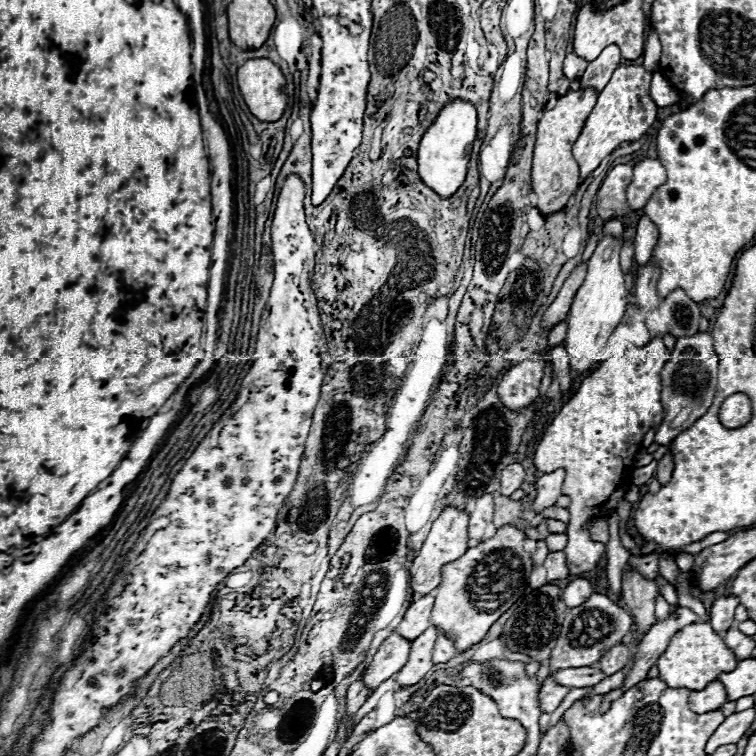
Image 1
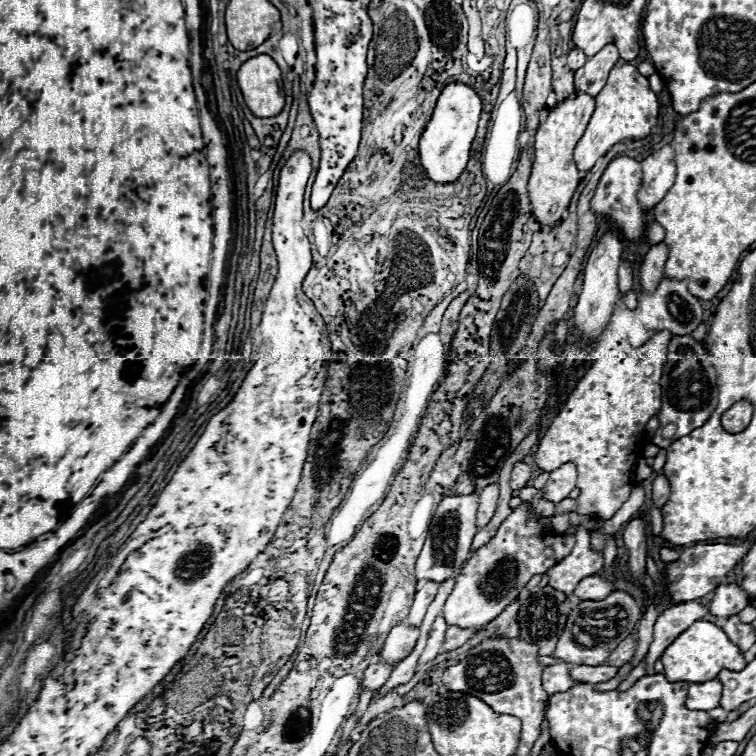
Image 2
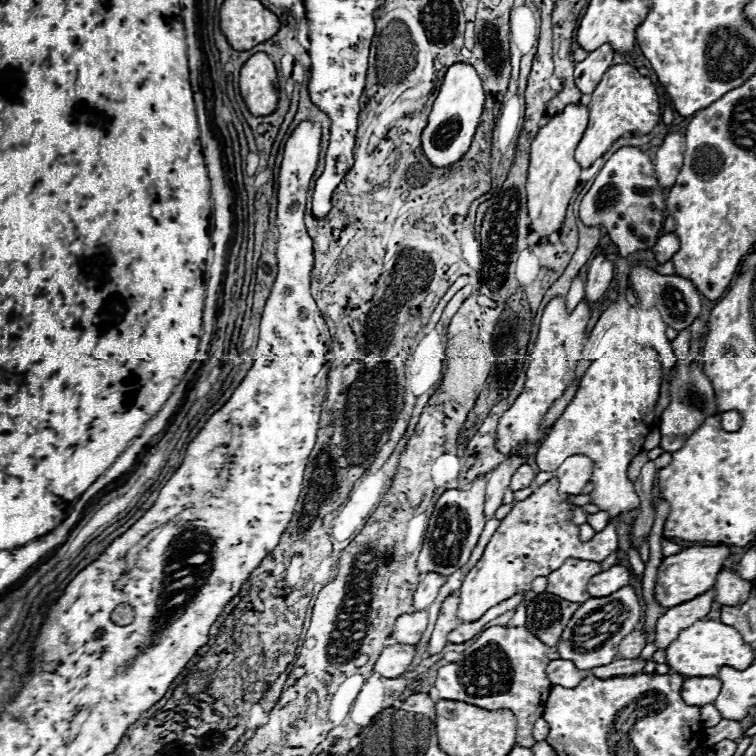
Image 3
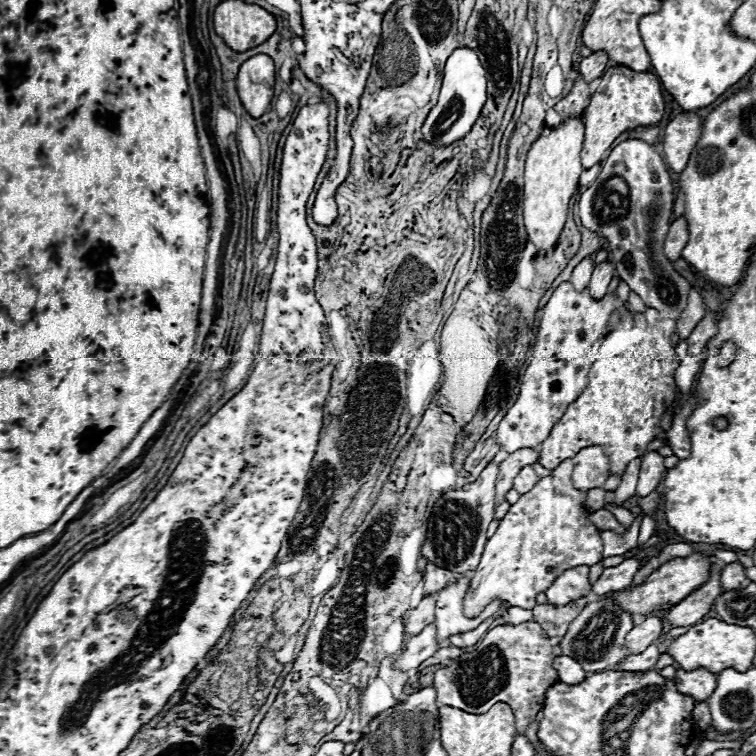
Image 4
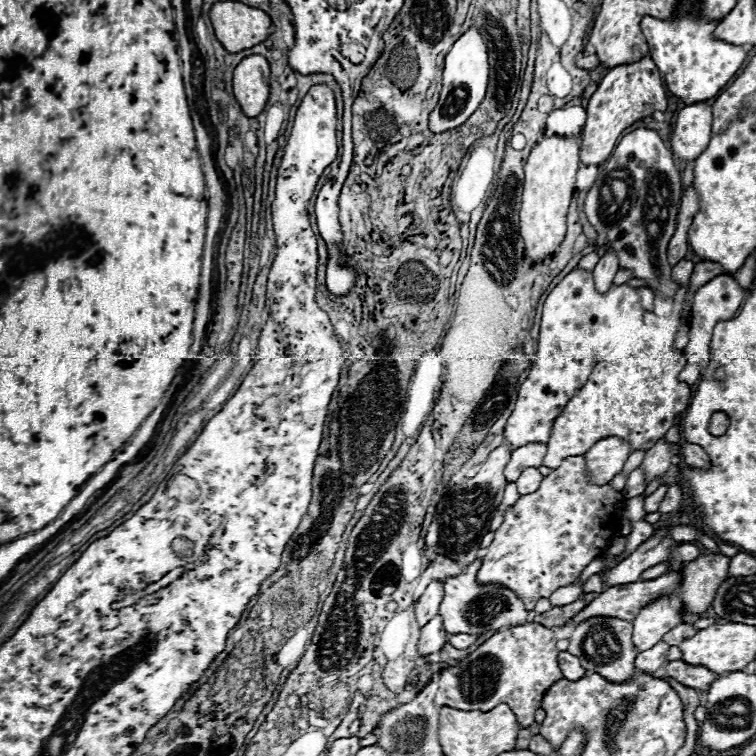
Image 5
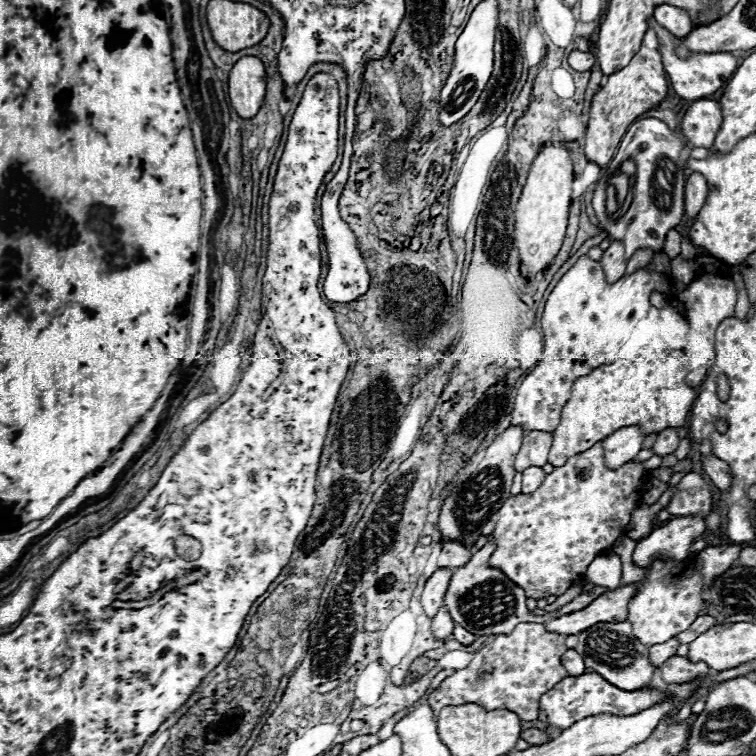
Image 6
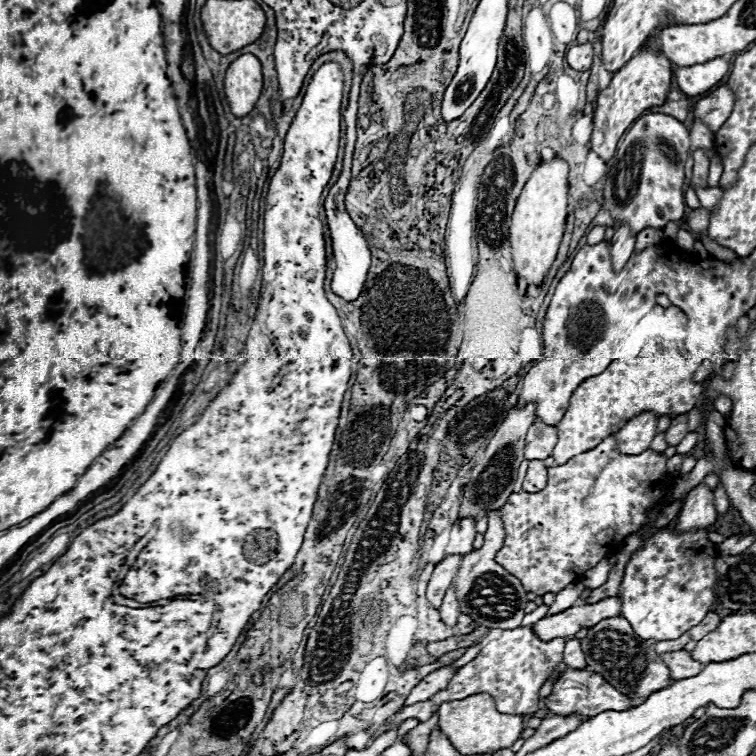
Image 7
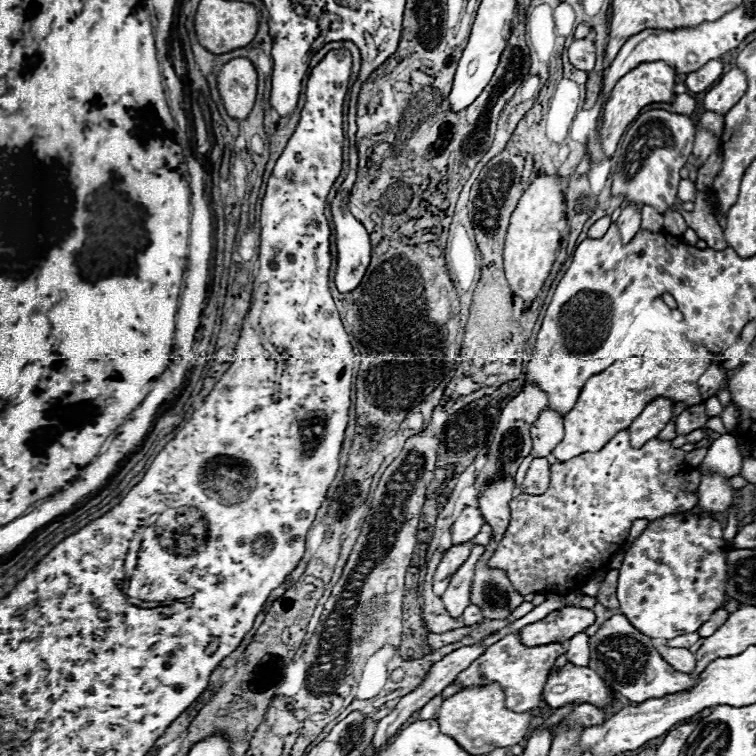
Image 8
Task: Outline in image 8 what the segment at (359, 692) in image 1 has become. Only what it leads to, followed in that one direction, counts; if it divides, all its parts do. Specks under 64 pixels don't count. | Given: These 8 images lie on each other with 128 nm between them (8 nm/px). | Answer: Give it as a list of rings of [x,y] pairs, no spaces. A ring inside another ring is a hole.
[[[474,544],[468,560],[458,568],[458,572],[452,576],[448,590],[442,594],[442,602],[452,618],[462,616],[466,606],[470,604],[470,586],[472,586],[472,576],[474,576],[474,564],[478,558],[484,554],[482,544]]]

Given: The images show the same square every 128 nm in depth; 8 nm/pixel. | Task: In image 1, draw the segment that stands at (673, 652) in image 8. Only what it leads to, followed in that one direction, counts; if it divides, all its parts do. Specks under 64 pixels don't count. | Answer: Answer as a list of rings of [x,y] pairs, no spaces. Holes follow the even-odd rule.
[[[718,680],[710,682],[700,692],[690,692],[690,710],[696,712],[696,714],[706,714],[706,712],[718,710],[726,702],[728,702],[726,690],[724,690],[724,686]]]

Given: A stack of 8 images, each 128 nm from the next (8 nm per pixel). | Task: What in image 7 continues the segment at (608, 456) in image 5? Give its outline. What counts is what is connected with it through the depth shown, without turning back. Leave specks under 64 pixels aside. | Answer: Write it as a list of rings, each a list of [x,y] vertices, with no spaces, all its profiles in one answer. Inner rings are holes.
[[[642,412],[618,430],[614,436],[620,454],[640,454],[640,450],[646,450],[656,434],[656,420],[652,412]]]

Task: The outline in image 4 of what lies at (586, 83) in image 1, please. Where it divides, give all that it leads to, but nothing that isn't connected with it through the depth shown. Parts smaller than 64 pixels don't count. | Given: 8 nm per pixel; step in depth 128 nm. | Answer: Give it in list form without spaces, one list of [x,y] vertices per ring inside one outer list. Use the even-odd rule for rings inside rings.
[[[604,50],[592,52],[590,56],[582,58],[578,72],[580,72],[580,76],[582,76],[584,82],[592,82],[592,80],[600,78],[600,74],[604,74],[606,64],[608,64],[608,54]]]

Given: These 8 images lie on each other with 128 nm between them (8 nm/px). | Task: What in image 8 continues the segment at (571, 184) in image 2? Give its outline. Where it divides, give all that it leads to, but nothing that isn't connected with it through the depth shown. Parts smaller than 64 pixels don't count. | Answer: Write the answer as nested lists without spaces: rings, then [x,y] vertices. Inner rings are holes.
[[[548,174],[538,176],[528,186],[516,210],[512,212],[504,248],[504,272],[514,296],[524,298],[528,304],[540,294],[544,280],[548,278],[552,264],[556,260],[556,250],[560,244],[558,222],[562,220],[562,214],[564,214],[564,194],[556,180]]]

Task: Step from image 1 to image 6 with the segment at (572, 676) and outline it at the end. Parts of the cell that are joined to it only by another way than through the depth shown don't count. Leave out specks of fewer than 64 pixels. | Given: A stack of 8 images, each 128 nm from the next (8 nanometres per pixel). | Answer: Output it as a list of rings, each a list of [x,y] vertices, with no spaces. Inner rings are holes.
[[[670,638],[668,642],[662,642],[662,644],[656,644],[648,650],[648,658],[654,666],[660,666],[664,664],[668,658],[672,658],[676,654],[676,648],[678,648],[678,640],[676,638]]]

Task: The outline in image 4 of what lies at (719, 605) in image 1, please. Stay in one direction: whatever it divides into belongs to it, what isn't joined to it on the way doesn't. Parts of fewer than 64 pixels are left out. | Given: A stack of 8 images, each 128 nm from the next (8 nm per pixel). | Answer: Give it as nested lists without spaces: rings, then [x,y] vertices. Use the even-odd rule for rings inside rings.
[[[728,564],[722,570],[722,590],[740,590],[740,586],[748,586],[748,582],[740,564]]]

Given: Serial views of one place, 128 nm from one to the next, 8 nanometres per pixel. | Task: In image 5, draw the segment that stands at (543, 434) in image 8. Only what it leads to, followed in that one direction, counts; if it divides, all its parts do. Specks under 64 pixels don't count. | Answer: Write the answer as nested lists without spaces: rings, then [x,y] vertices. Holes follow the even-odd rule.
[[[524,444],[512,452],[508,466],[504,468],[504,476],[508,482],[514,482],[522,470],[534,466],[542,466],[542,458],[546,454],[546,444]]]

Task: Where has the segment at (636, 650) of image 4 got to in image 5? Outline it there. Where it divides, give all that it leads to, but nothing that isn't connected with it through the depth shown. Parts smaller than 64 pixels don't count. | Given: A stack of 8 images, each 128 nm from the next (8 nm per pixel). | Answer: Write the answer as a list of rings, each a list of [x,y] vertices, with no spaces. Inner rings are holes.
[[[676,594],[658,598],[652,604],[644,606],[638,616],[632,620],[634,632],[632,642],[634,646],[644,652],[658,644],[666,632],[670,632],[674,626],[682,624],[684,610],[682,604],[676,600]]]

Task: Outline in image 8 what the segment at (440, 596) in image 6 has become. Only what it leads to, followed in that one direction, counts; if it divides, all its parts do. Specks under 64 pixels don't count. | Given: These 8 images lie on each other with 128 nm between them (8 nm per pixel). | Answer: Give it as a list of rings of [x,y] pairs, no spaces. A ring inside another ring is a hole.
[[[472,542],[458,544],[458,546],[452,546],[450,550],[446,550],[446,554],[442,556],[442,560],[436,568],[436,574],[434,574],[434,594],[436,596],[444,594],[444,590],[448,588],[448,578],[452,578],[452,574],[466,562],[470,550],[472,550]]]

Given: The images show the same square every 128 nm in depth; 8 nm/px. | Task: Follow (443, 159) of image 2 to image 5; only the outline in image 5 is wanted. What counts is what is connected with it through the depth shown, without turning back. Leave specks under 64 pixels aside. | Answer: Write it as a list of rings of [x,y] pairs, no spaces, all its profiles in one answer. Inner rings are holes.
[[[470,28],[468,32],[464,32],[454,42],[452,50],[446,56],[444,84],[442,84],[442,92],[440,92],[440,102],[430,112],[430,120],[428,120],[430,132],[440,134],[440,132],[446,132],[446,130],[454,130],[472,116],[476,106],[480,106],[480,102],[484,100],[486,86],[488,86],[488,70],[490,70],[488,52],[486,52],[486,46],[482,42],[482,36],[478,34],[476,28]]]

